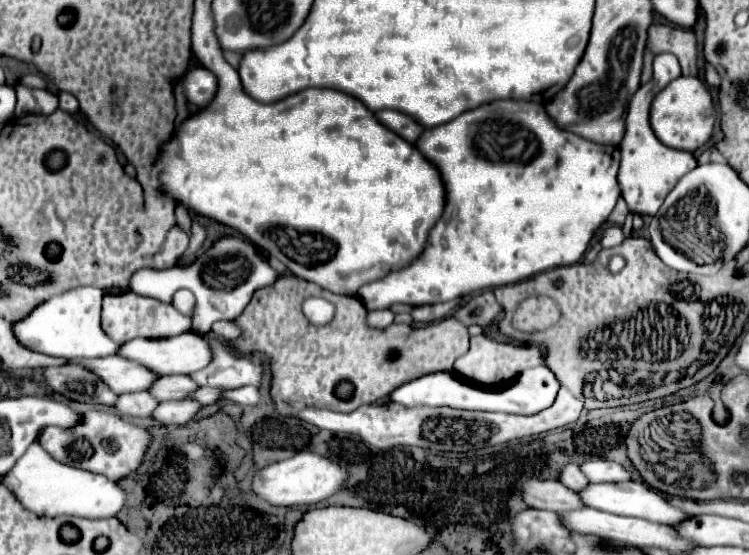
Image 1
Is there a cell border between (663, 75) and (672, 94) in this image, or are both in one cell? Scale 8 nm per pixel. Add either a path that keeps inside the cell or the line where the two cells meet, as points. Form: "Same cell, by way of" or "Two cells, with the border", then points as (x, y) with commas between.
Two cells, with the border (681, 75), (679, 78), (672, 80), (654, 98), (649, 121), (656, 138), (662, 144), (671, 149), (694, 153)

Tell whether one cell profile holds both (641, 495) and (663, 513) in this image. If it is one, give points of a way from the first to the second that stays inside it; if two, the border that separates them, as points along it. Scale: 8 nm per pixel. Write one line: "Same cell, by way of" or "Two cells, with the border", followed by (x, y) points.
Same cell, by way of (652, 504)

